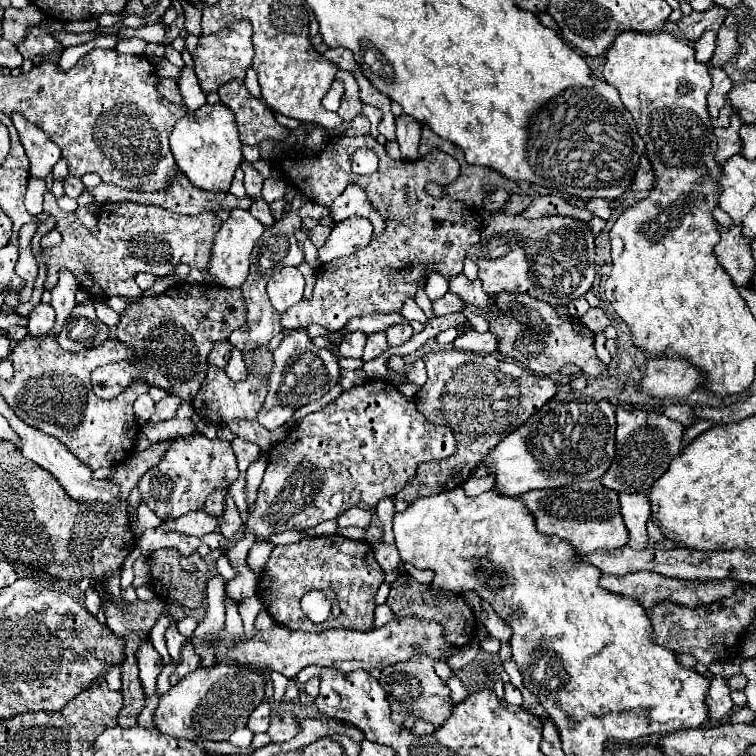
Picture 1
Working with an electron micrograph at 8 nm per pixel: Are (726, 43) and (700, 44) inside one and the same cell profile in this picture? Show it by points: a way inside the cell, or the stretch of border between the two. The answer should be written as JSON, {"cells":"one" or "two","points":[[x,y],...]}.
{"cells":"two","points":[[709,64],[709,61],[711,60],[713,53],[715,52],[717,32]]}

